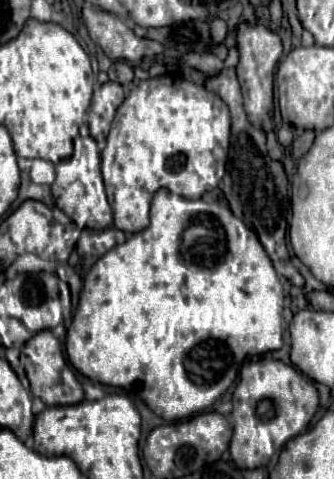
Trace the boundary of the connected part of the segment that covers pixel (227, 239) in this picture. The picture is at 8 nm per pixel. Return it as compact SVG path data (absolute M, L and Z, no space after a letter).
M162 188L154 194L152 206L150 206L150 226L142 232L132 234L124 244L114 246L110 252L106 252L84 276L84 288L80 292L80 302L78 302L72 326L68 328L68 336L66 336L66 354L68 354L70 364L86 378L100 382L104 386L124 388L124 390L140 396L154 414L158 414L160 418L164 418L168 422L174 422L174 420L190 418L190 416L206 410L210 404L214 404L214 400L232 386L232 382L238 376L240 364L246 356L272 352L283 346L283 332L293 317L293 313L285 301L278 274L272 266L270 256L266 254L264 246L260 244L257 234L242 220L234 216L230 212L230 208L220 206L216 202L188 200L182 196L174 196L166 188Z

